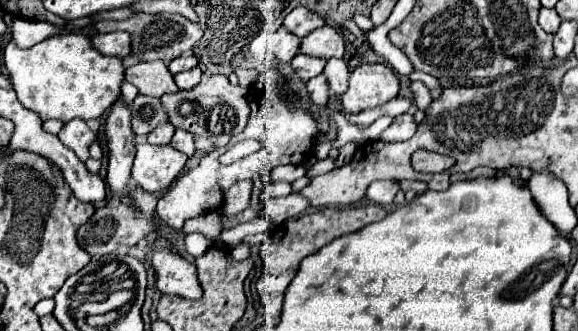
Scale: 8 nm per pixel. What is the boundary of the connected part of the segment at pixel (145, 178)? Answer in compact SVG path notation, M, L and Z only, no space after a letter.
M144 138L136 144L132 178L146 192L164 192L182 172L188 156L168 146L152 146Z

